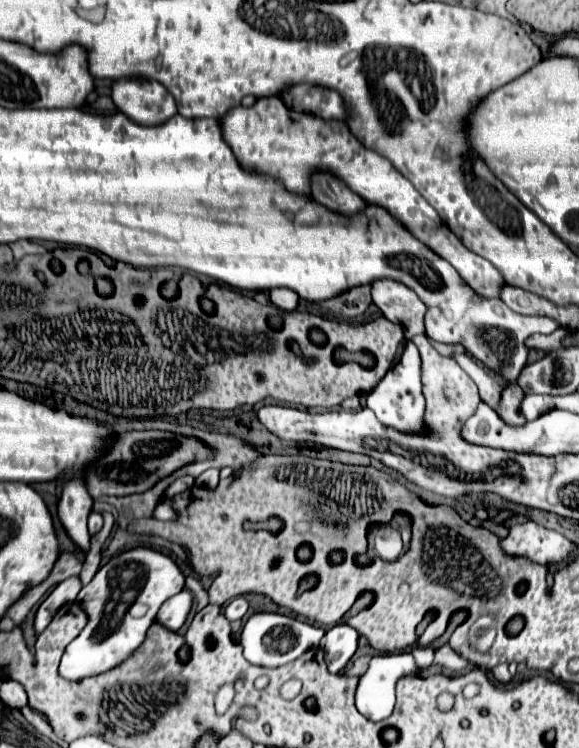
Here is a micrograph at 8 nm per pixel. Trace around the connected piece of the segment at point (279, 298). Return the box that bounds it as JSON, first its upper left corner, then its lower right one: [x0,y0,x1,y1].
[269,287,299,311]

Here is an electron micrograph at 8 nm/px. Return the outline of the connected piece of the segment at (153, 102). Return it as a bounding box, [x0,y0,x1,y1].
[111,79,177,125]

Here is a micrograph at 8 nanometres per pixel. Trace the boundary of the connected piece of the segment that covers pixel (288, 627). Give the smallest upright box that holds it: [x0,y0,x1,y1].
[239,611,323,667]

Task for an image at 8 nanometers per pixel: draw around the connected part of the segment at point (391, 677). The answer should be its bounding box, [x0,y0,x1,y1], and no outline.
[355,653,419,721]

